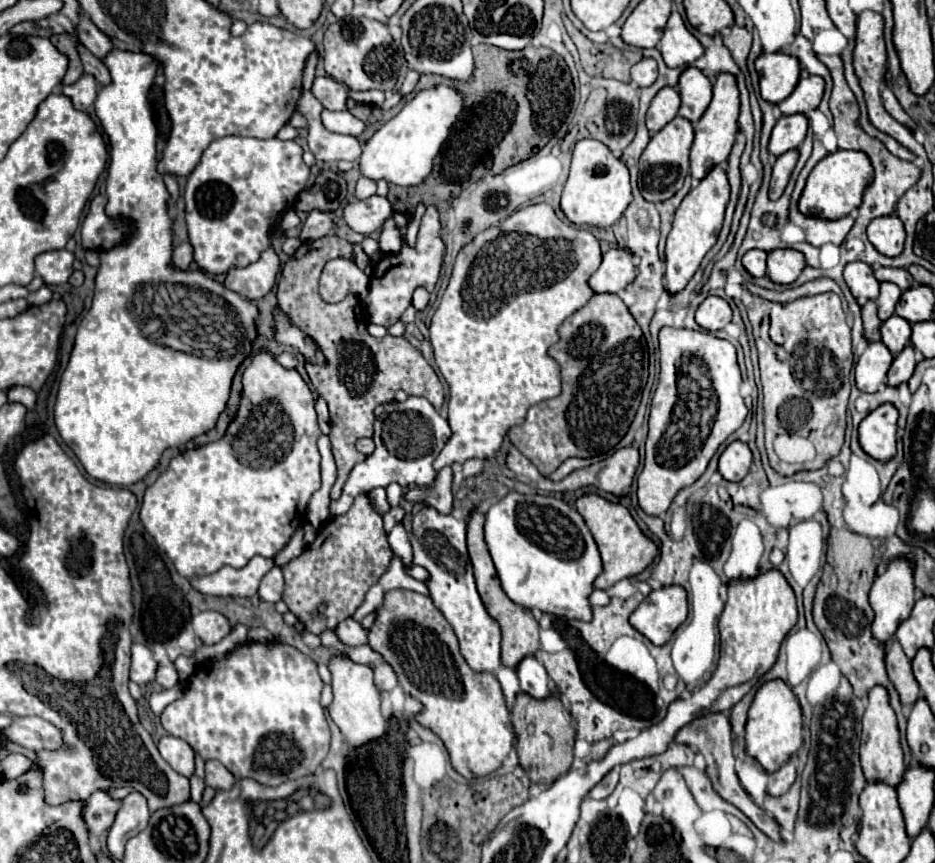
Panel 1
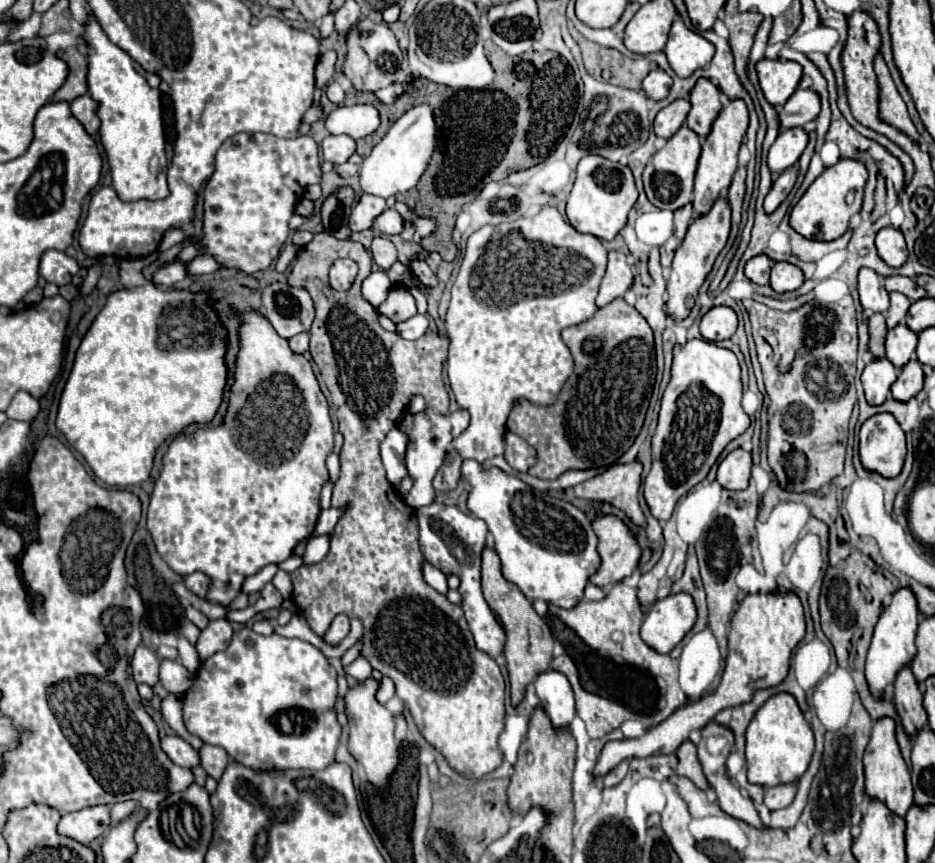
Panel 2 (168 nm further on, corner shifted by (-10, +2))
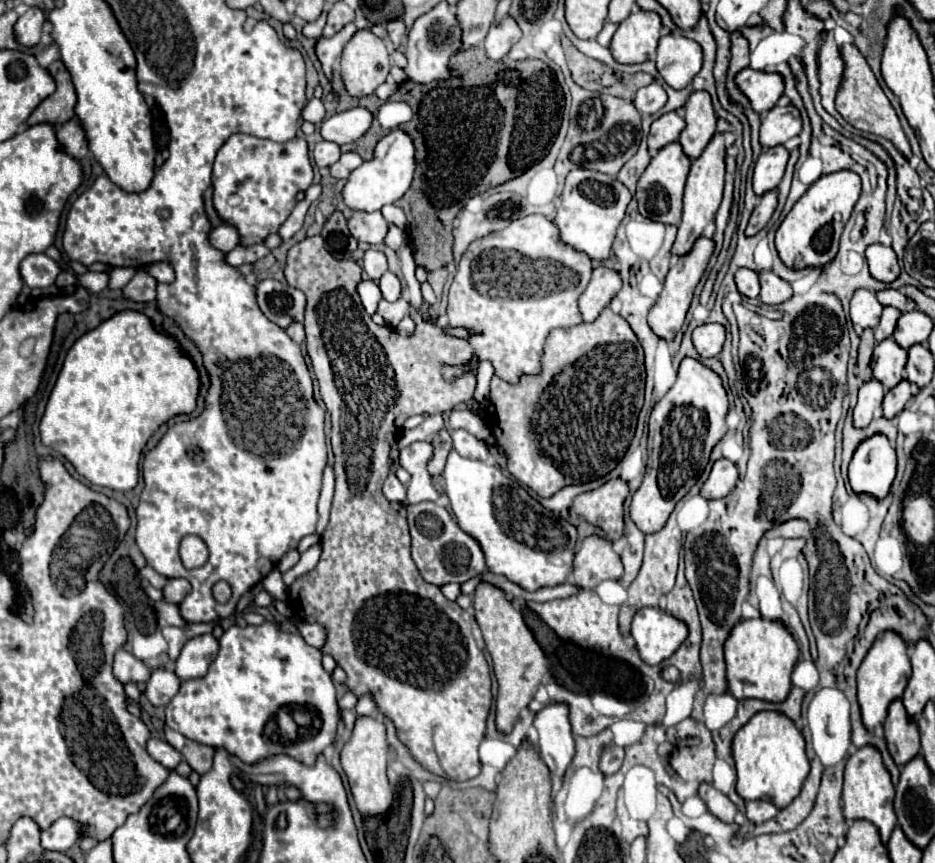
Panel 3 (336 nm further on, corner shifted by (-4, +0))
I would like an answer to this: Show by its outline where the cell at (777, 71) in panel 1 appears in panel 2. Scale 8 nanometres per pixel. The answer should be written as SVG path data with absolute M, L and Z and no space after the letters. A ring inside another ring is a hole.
M761 59L757 63L757 73L765 99L775 107L775 105L783 105L785 99L793 95L793 91L801 81L803 67L797 61Z

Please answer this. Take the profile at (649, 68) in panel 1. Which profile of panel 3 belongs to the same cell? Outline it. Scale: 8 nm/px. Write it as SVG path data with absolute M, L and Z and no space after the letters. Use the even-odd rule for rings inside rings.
M655 81L647 87L641 87L635 95L635 101L633 105L637 107L637 111L641 115L655 115L667 101L667 93L661 85L657 85Z

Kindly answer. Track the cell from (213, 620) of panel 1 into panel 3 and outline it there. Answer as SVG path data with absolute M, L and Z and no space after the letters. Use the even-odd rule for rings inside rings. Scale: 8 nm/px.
M211 633L189 639L189 641L183 645L181 655L177 657L175 675L177 675L181 681L205 677L207 667L209 667L209 663L211 663L211 657L215 657L217 651L219 651L219 641L217 641Z

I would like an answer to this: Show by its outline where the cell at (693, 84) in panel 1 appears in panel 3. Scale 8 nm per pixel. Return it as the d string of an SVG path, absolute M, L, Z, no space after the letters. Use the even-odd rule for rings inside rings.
M693 91L691 93L691 97L687 99L687 105L685 105L685 123L687 123L687 127L683 129L679 143L683 147L683 153L689 159L697 159L703 153L703 149L709 145L713 135L717 133L717 117L715 117L711 97L709 97L707 91Z

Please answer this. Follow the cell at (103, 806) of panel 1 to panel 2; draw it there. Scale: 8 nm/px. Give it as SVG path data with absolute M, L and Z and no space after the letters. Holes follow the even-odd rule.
M95 805L73 813L67 813L59 821L59 833L73 837L75 841L89 845L93 839L107 835L111 827L111 807Z

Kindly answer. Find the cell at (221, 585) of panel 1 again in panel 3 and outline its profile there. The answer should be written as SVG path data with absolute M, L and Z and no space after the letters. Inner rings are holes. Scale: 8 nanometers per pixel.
M169 579L167 585L163 587L163 601L179 605L189 591L191 591L189 581L185 581L185 579Z

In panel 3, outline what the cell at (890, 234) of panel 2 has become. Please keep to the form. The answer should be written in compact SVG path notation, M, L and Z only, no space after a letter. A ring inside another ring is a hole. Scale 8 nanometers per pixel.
M871 245L867 247L867 263L869 263L869 273L871 277L875 277L877 281L883 283L893 283L901 269L897 263L897 255L891 247L883 247L883 245Z

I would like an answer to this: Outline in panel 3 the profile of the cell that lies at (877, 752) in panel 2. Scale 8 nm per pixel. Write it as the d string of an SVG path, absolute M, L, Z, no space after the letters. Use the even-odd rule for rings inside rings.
M863 747L857 749L845 765L845 781L843 781L843 817L845 821L857 821L865 819L871 821L881 837L881 843L887 845L897 821L895 811L891 809L891 801L895 797L895 787L891 783L891 777L887 769L883 769L883 759L879 757L877 749Z

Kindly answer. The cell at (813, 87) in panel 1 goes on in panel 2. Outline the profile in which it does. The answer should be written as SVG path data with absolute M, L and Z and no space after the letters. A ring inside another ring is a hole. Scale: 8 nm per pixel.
M797 89L779 111L779 121L783 127L803 127L811 119L815 119L819 111L819 93L815 93L813 89Z

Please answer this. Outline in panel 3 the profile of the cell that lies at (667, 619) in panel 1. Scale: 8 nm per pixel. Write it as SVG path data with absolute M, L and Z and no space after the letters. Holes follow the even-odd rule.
M641 609L631 623L631 637L647 665L669 659L687 637L687 627L661 609Z

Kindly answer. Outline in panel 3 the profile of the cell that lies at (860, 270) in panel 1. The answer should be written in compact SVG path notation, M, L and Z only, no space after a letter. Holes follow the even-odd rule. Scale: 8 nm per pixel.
M859 289L859 293L855 293L851 299L849 317L857 331L863 331L867 327L875 329L875 325L879 323L881 311L883 311L883 307L879 305L875 293L867 291L867 289Z

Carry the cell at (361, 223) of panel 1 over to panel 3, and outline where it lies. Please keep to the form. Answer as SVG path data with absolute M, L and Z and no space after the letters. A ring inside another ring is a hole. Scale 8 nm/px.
M391 225L389 233L387 233L387 237L385 237L385 245L391 247L395 253L399 253L399 249L403 247L405 241L407 241L407 239L405 239L405 233L403 233L401 229L397 229L395 225Z

